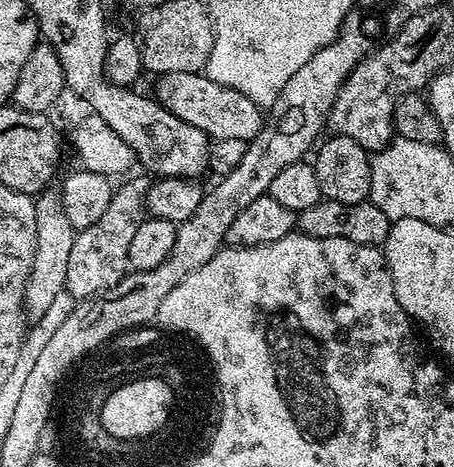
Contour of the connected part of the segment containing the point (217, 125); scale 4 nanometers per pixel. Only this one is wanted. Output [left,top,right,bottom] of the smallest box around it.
[156,73,264,141]

